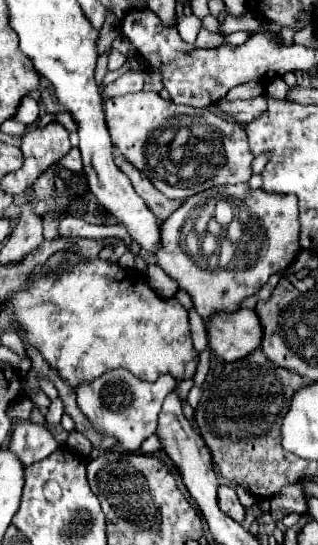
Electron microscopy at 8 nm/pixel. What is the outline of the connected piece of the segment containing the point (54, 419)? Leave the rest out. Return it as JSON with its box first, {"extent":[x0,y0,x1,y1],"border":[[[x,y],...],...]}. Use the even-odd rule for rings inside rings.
{"extent":[45,398,63,426],"border":[[[57,398],[57,400],[51,402],[51,406],[49,406],[49,412],[47,412],[47,416],[45,416],[45,426],[59,424],[61,416],[63,416],[63,404],[61,404],[61,400]]]}

